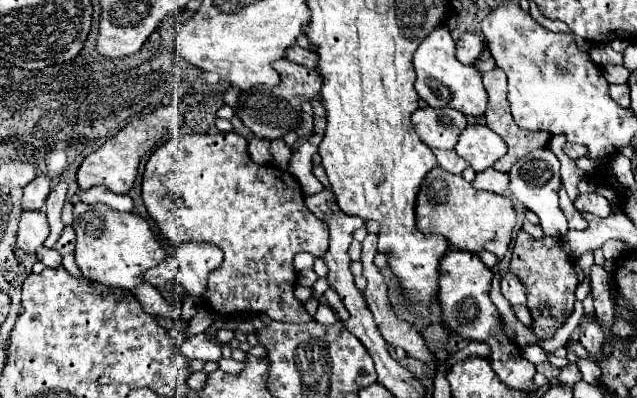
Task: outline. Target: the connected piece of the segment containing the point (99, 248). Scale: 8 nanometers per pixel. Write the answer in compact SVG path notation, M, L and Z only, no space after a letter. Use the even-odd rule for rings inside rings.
M78 202L74 206L74 230L76 230L76 264L84 278L98 282L106 288L134 290L144 284L144 272L154 268L166 258L158 236L148 222L138 214L124 214L106 204Z

